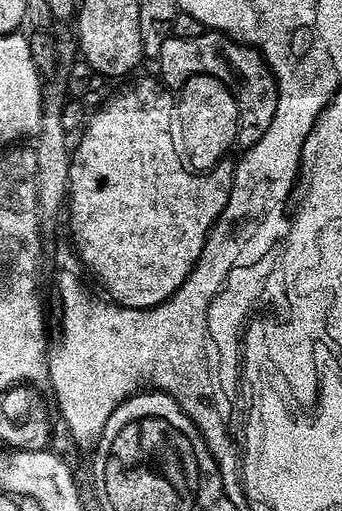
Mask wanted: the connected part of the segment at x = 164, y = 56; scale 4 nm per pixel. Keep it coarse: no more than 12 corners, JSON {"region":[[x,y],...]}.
{"region":[[227,34],[170,37],[160,81],[210,74],[238,106],[236,145],[275,120],[277,79],[265,57]]}

